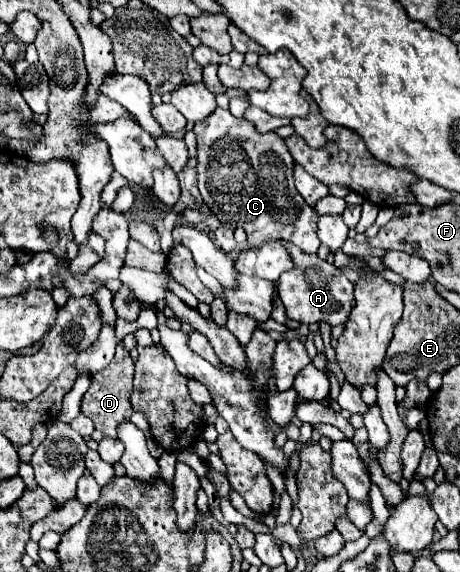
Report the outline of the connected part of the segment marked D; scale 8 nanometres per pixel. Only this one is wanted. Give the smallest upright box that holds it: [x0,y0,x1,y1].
[80,343,134,439]

